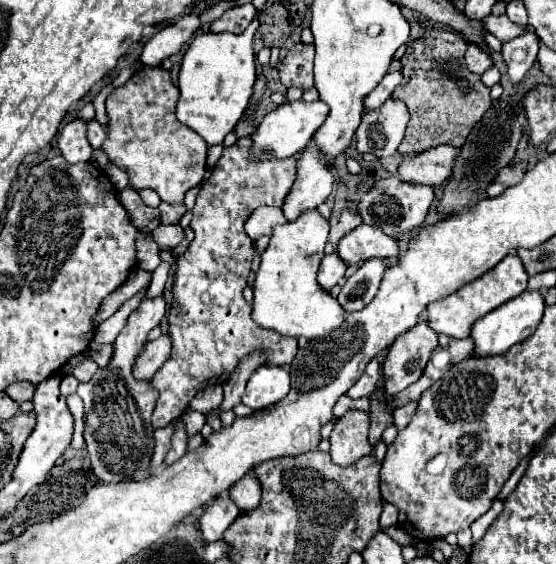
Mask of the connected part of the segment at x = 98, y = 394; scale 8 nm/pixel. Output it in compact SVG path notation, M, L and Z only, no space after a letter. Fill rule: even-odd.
M145 299L131 313L127 327L113 341L113 355L107 367L99 369L89 383L81 383L77 395L85 403L85 443L91 457L91 469L101 483L143 481L151 477L153 425L151 413L157 405L157 391L151 381L135 379L133 365L147 343L147 335L165 315L165 299Z

